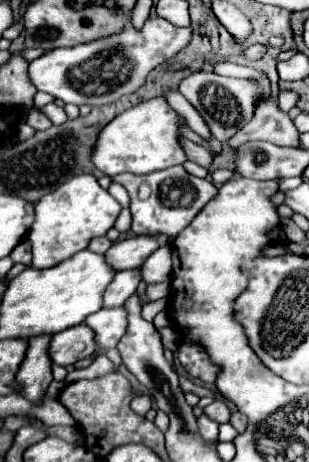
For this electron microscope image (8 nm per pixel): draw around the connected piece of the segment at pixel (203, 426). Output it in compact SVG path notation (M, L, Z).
M202 414L198 418L198 426L200 426L200 434L206 438L206 440L214 440L218 438L218 424L214 420L210 420L206 414Z

